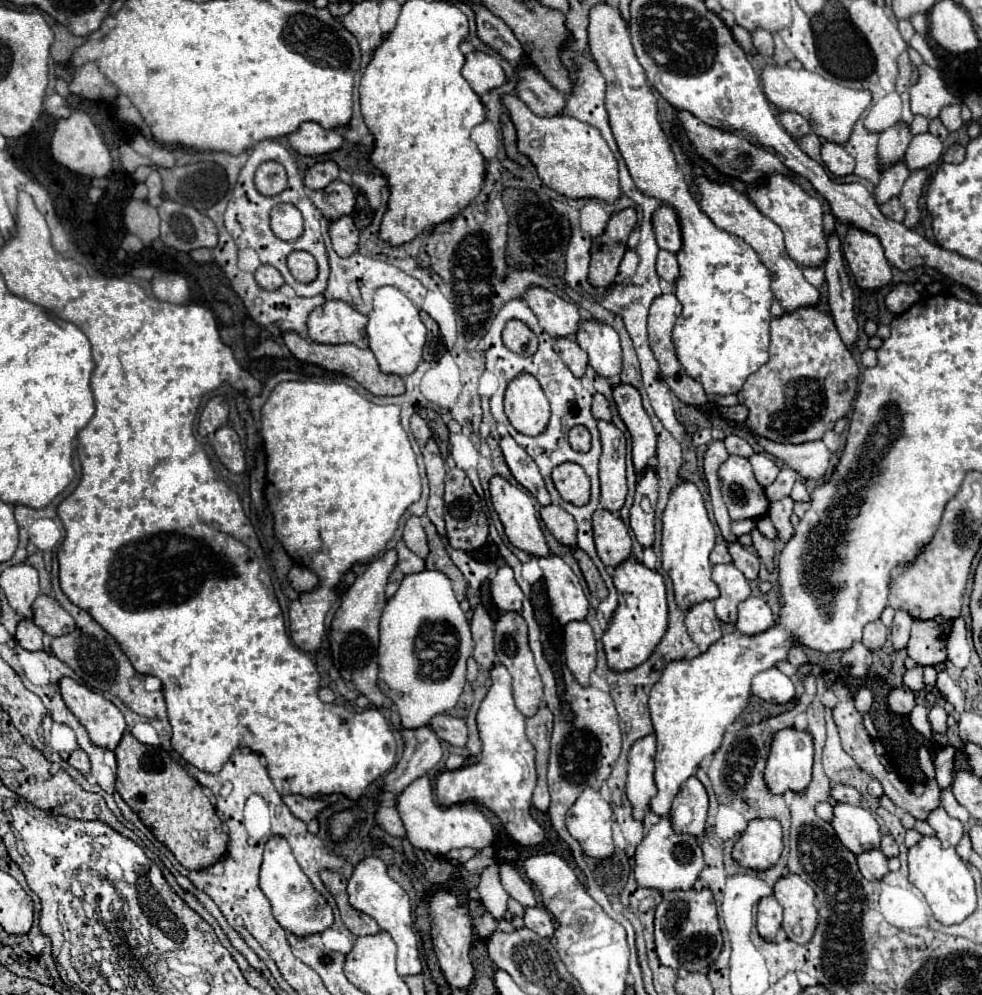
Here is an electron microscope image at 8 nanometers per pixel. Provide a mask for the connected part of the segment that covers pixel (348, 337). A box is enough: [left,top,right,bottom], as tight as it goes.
[308,301,368,349]

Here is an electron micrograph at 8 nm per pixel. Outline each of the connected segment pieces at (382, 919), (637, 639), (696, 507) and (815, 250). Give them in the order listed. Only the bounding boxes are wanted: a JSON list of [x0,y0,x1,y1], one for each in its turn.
[[348,857,422,975],[602,559,668,673],[662,481,718,611],[748,173,826,267]]

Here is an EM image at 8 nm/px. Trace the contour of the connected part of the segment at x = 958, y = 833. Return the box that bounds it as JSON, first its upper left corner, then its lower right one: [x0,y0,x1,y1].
[926,807,964,847]

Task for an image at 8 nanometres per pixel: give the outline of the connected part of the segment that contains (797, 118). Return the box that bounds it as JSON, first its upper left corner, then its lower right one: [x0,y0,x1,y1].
[780,111,810,137]

